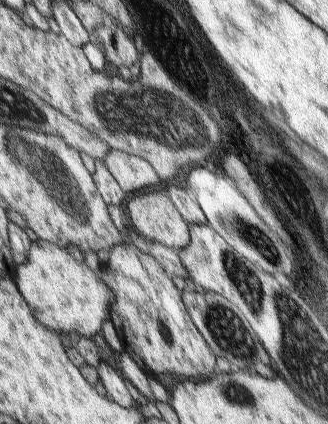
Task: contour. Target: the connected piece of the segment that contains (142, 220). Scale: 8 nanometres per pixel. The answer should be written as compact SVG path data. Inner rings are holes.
M139 193L126 202L129 220L146 240L178 251L189 245L193 227L183 219L167 193Z

